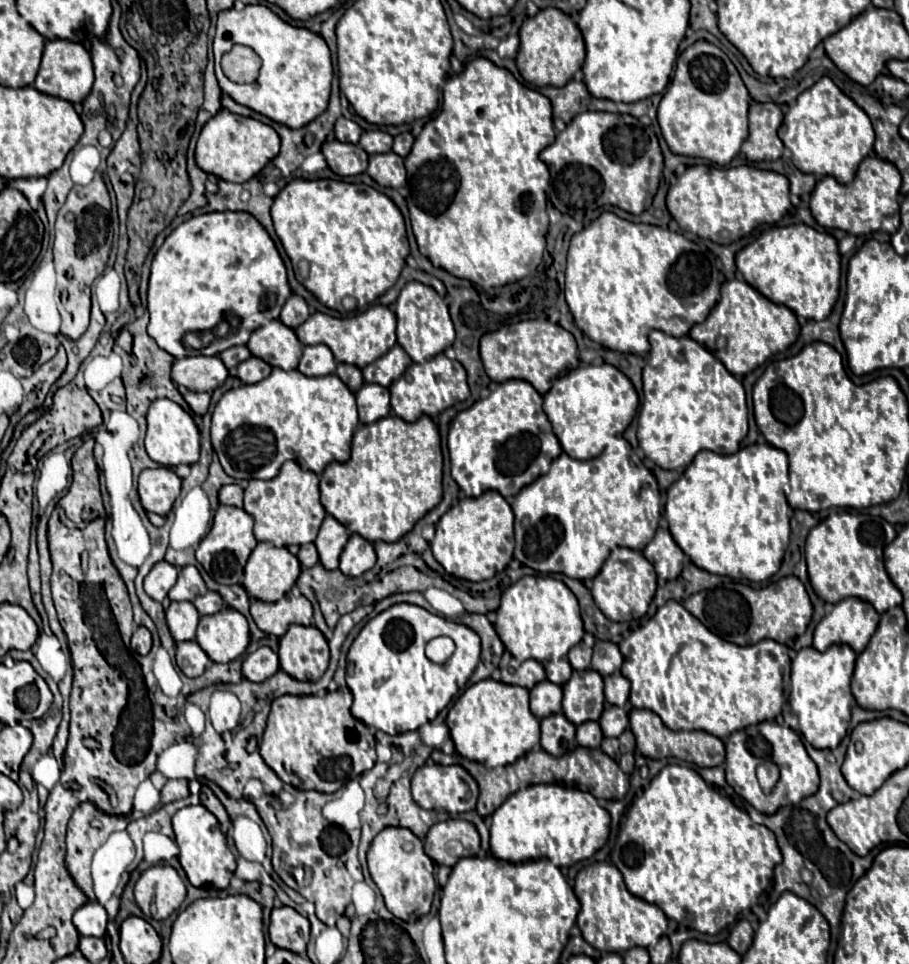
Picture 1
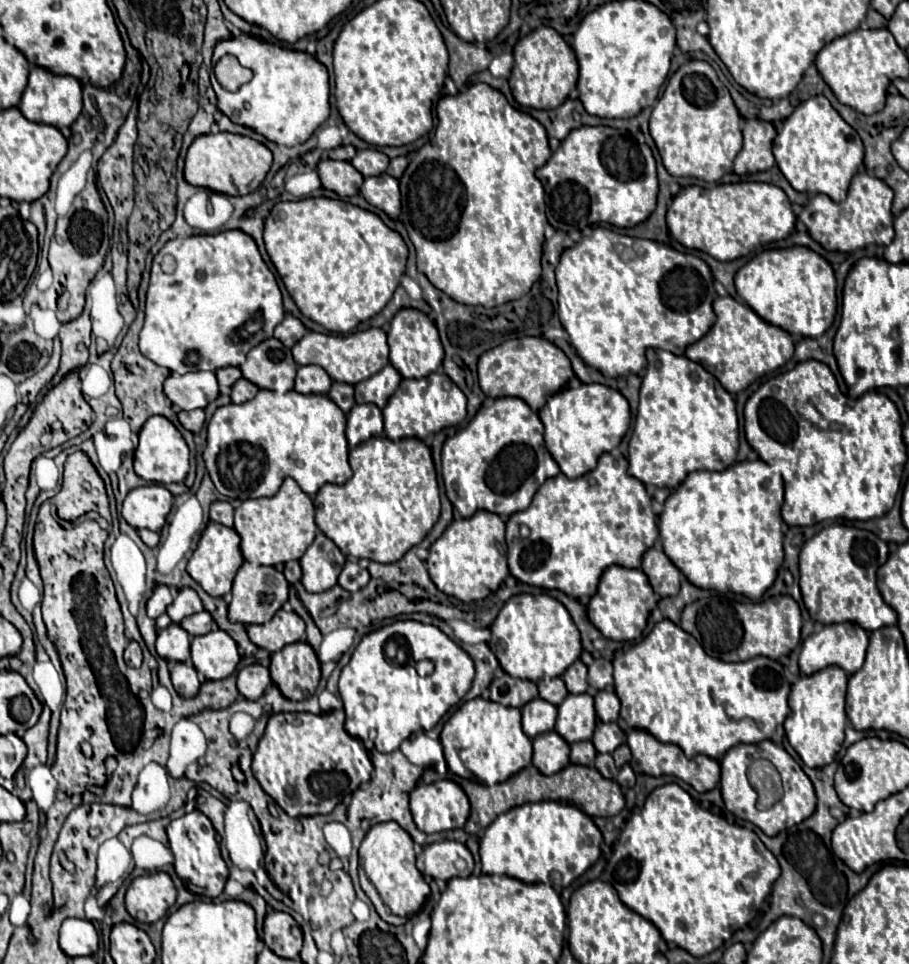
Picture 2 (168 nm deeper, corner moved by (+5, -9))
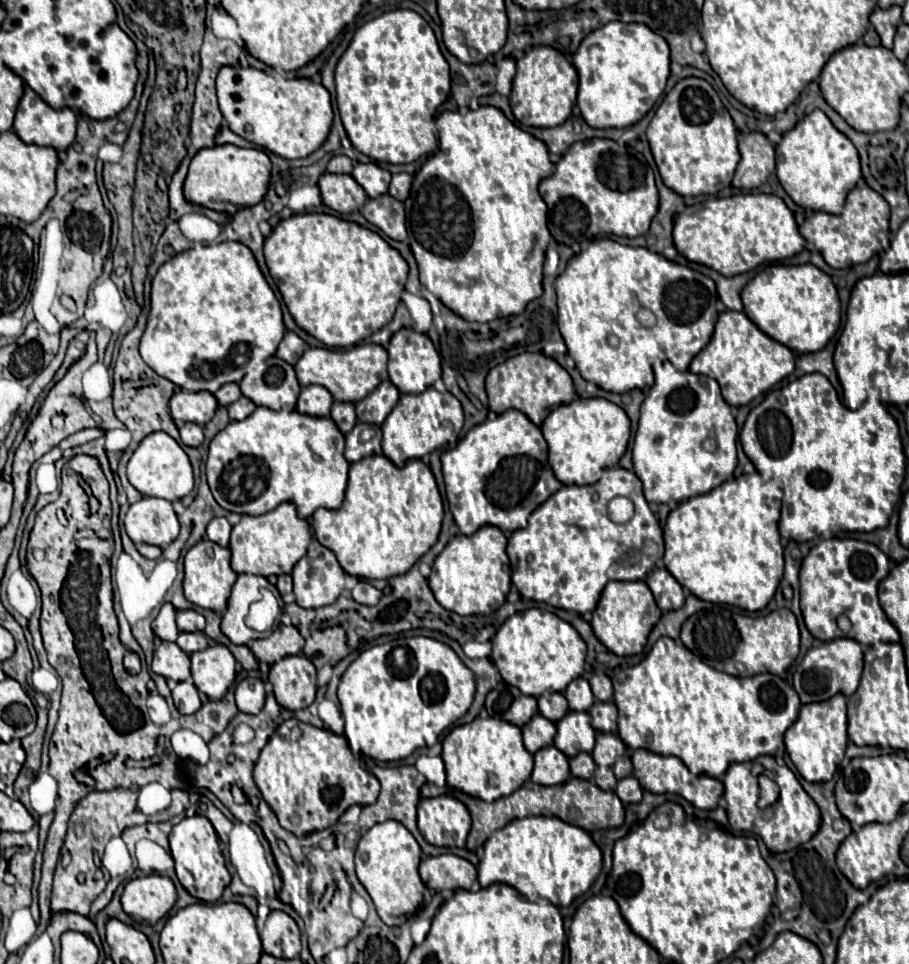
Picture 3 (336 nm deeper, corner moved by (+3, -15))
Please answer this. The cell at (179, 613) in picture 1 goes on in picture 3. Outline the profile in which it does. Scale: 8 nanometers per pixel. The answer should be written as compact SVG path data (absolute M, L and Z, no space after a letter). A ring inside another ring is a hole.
M161 642L161 646L155 650L151 668L167 680L191 680L189 656L175 642Z

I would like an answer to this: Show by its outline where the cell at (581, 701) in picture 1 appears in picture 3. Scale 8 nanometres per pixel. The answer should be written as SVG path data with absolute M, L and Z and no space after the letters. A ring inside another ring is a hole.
M569 710L563 720L557 722L555 746L569 758L575 756L575 752L591 752L595 746L595 730L589 712Z

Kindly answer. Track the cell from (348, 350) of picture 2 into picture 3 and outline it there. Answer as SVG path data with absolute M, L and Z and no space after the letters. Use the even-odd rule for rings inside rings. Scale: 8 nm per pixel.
M373 342L357 344L357 346L345 348L345 350L309 348L303 352L299 362L295 364L295 372L297 372L301 386L321 384L333 394L335 400L357 402L389 378L387 376L387 350L381 344L373 344Z

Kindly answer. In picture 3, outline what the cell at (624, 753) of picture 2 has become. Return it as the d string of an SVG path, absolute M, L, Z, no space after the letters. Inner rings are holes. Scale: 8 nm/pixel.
M621 756L621 758L615 762L613 770L615 770L615 776L617 776L617 778L631 776L631 758L629 758L629 756Z

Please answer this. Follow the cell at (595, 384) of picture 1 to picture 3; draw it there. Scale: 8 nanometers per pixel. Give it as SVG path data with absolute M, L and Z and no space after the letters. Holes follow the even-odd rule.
M575 398L555 408L545 420L543 432L549 446L549 464L563 484L595 484L603 468L611 468L625 454L631 422L625 410L605 398Z

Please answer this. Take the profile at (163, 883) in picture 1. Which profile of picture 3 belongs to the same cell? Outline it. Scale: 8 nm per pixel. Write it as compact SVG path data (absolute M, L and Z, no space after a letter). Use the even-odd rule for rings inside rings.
M143 876L143 878L135 878L135 880L129 880L127 886L125 886L125 892L121 896L121 904L123 904L123 910L135 920L139 918L141 922L145 924L155 924L157 920L161 920L177 902L177 892L175 892L175 884L167 878L167 876Z

